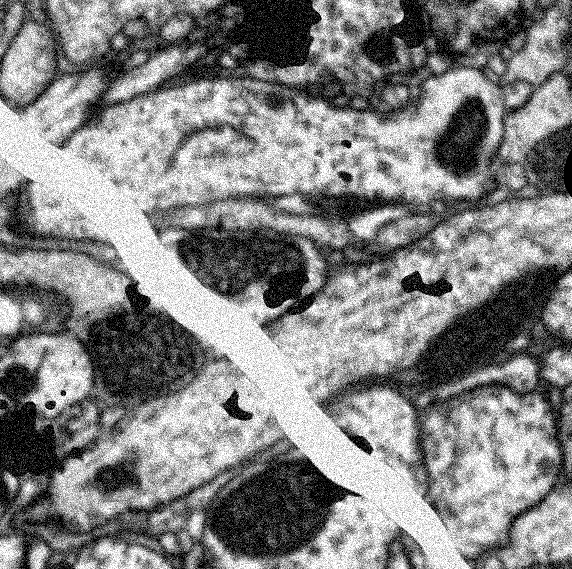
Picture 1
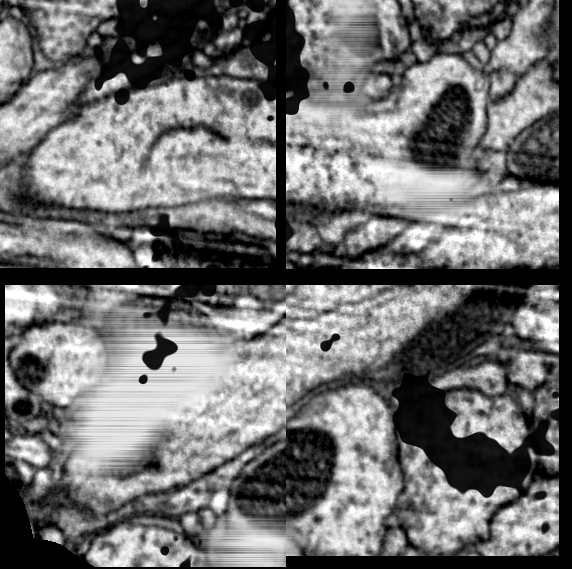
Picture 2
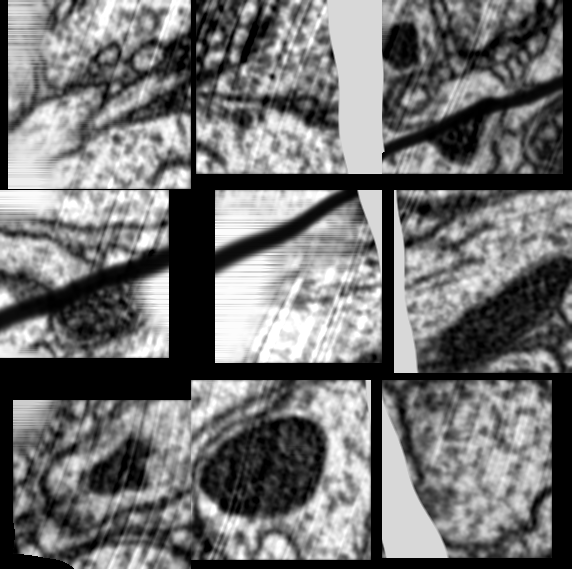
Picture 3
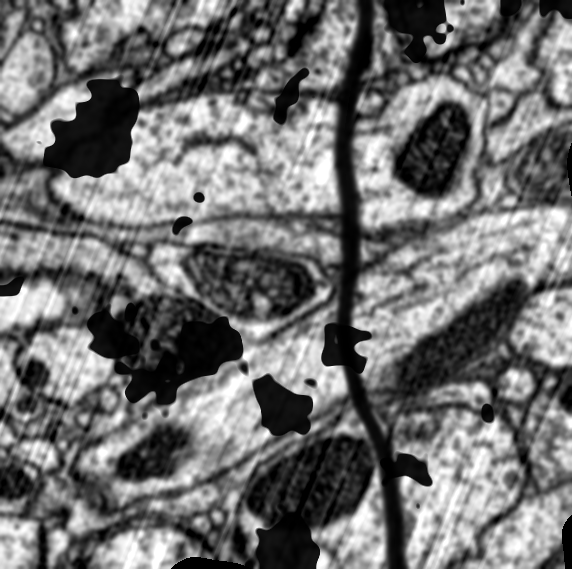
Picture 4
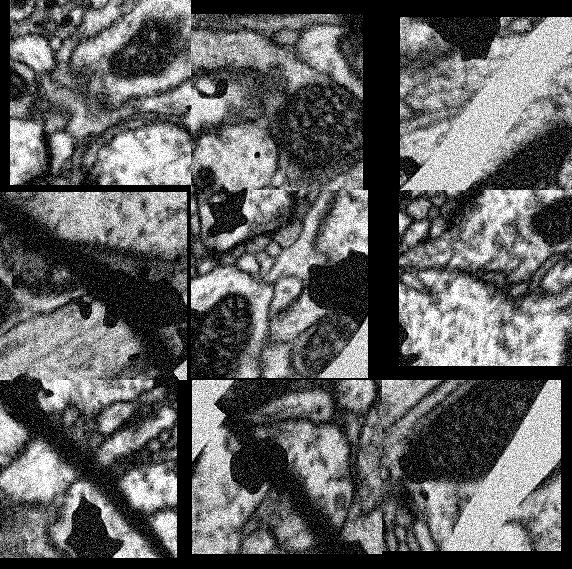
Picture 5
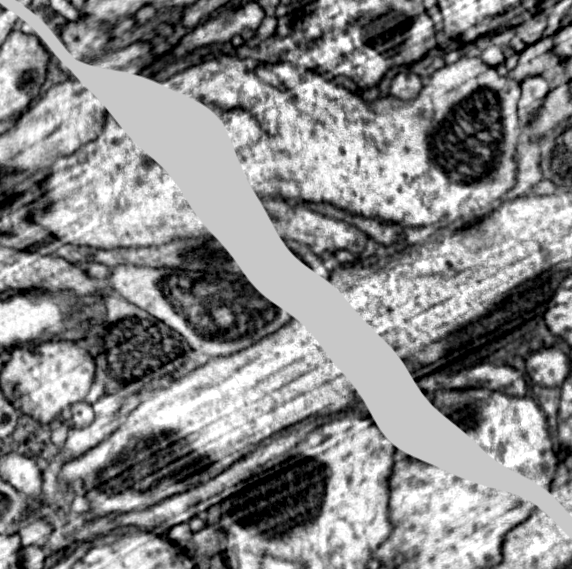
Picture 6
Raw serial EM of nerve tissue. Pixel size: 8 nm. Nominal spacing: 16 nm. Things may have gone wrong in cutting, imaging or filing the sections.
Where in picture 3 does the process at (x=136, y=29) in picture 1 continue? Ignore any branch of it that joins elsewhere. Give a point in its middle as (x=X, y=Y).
(x=109, y=57)

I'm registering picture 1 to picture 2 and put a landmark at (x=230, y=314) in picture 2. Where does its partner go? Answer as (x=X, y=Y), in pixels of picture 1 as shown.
(x=241, y=301)

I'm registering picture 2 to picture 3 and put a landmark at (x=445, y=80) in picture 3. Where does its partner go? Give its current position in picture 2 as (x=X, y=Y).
(x=410, y=67)

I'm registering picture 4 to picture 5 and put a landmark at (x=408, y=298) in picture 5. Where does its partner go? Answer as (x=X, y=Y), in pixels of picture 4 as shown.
(x=257, y=120)

